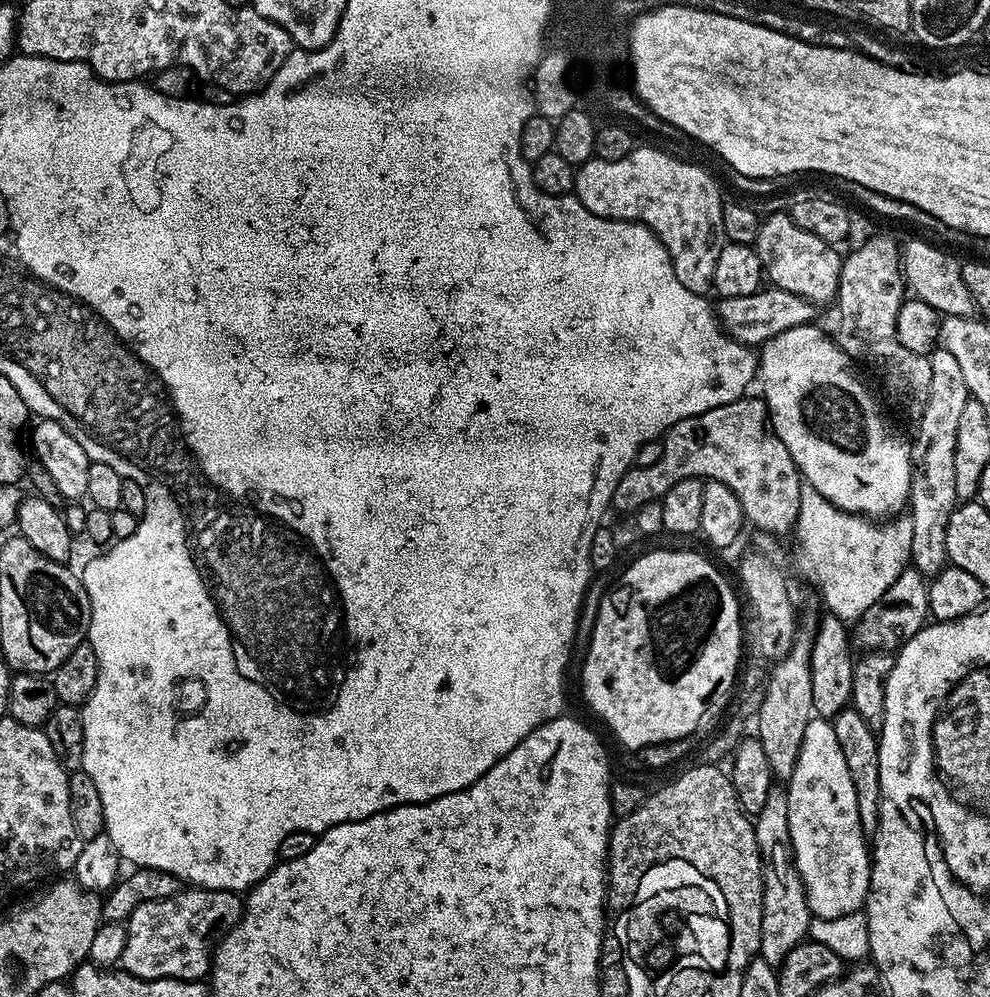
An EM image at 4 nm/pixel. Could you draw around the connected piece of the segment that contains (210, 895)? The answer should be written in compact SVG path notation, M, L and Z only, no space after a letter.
M195 886L187 890L181 890L175 896L166 897L165 900L142 902L142 906L138 906L138 910L134 910L134 914L128 917L128 937L125 938L124 949L120 952L119 967L123 971L143 980L203 981L209 975L213 965L212 954L220 937L240 920L244 914L244 906L241 897L234 892Z

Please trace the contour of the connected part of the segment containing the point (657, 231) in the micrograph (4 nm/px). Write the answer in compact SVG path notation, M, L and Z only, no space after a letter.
M636 146L632 152L618 161L602 161L597 158L586 161L576 168L576 199L590 210L593 217L601 220L635 220L645 224L666 246L672 259L674 274L686 290L704 296L713 291L714 266L718 266L718 254L725 246L722 230L722 210L725 197L720 197L716 180L704 168L696 164L683 164L676 156L663 152L660 148L641 148Z

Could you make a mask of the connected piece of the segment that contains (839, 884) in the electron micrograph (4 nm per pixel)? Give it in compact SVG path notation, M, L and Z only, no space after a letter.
M813 718L806 726L806 734L802 734L802 746L798 750L798 760L794 762L794 774L790 774L786 782L786 791L790 806L788 821L792 857L796 860L796 869L804 883L806 902L813 917L842 918L842 914L861 911L868 899L868 883L872 873L870 844L858 818L858 794L850 779L850 769L846 767L842 746L838 746L831 719Z

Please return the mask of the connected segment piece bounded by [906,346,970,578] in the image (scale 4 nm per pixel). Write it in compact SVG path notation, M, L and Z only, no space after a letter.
M937 346L928 361L930 398L926 398L926 410L922 410L918 417L917 424L920 425L916 428L916 440L911 441L912 477L906 512L914 522L914 538L910 542L911 567L917 568L924 577L931 578L949 563L946 554L946 526L958 503L954 490L954 446L958 444L958 422L970 397L966 377L962 375L950 350Z

